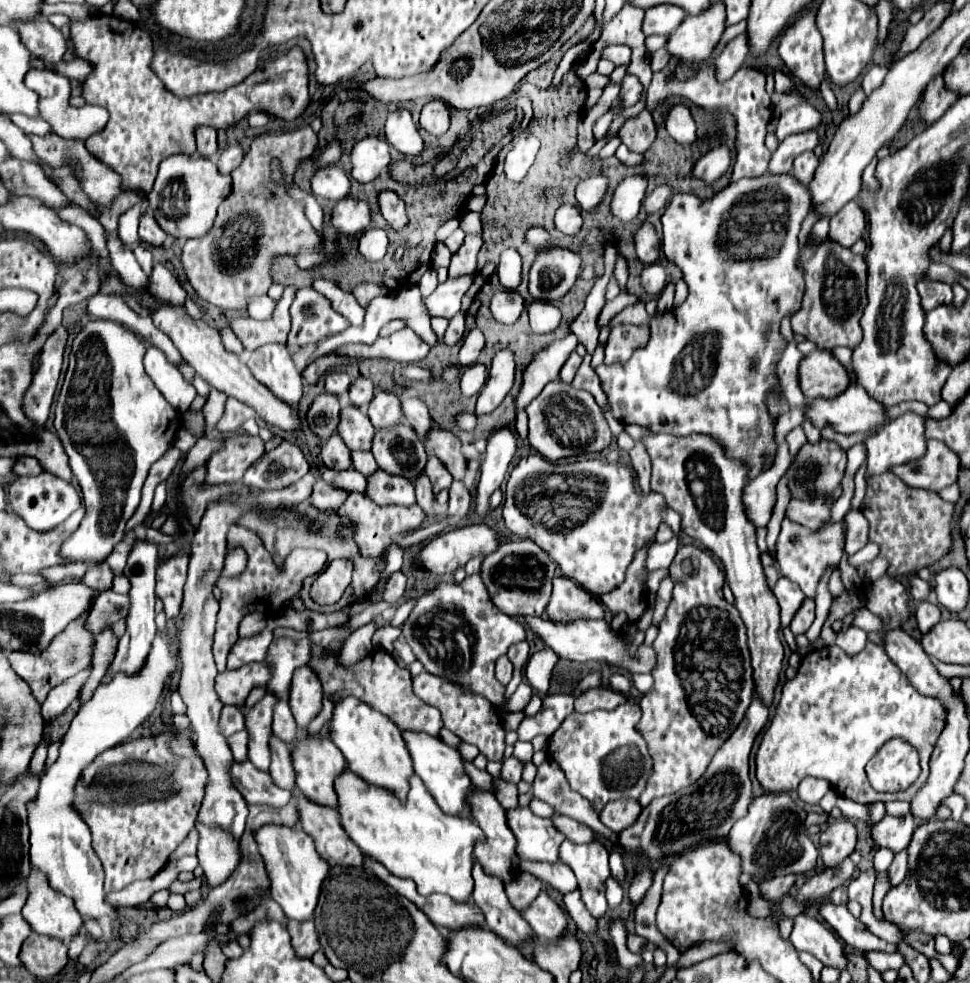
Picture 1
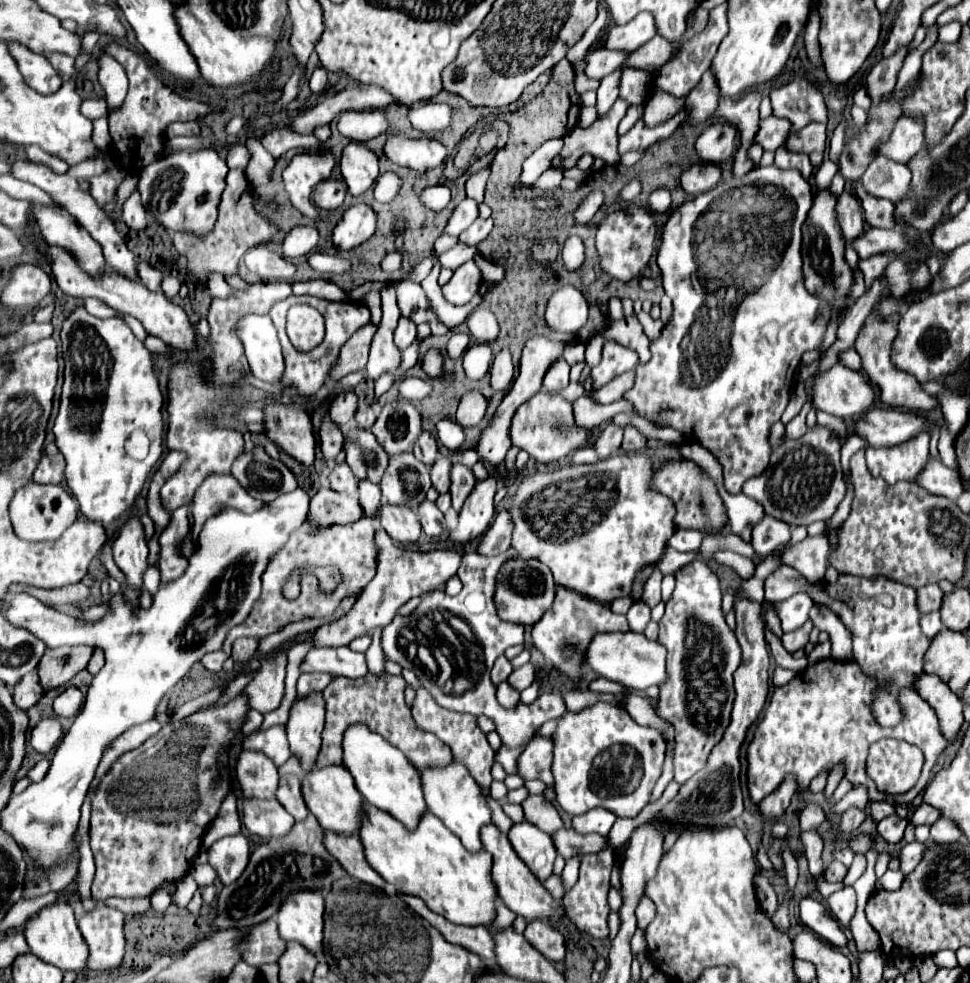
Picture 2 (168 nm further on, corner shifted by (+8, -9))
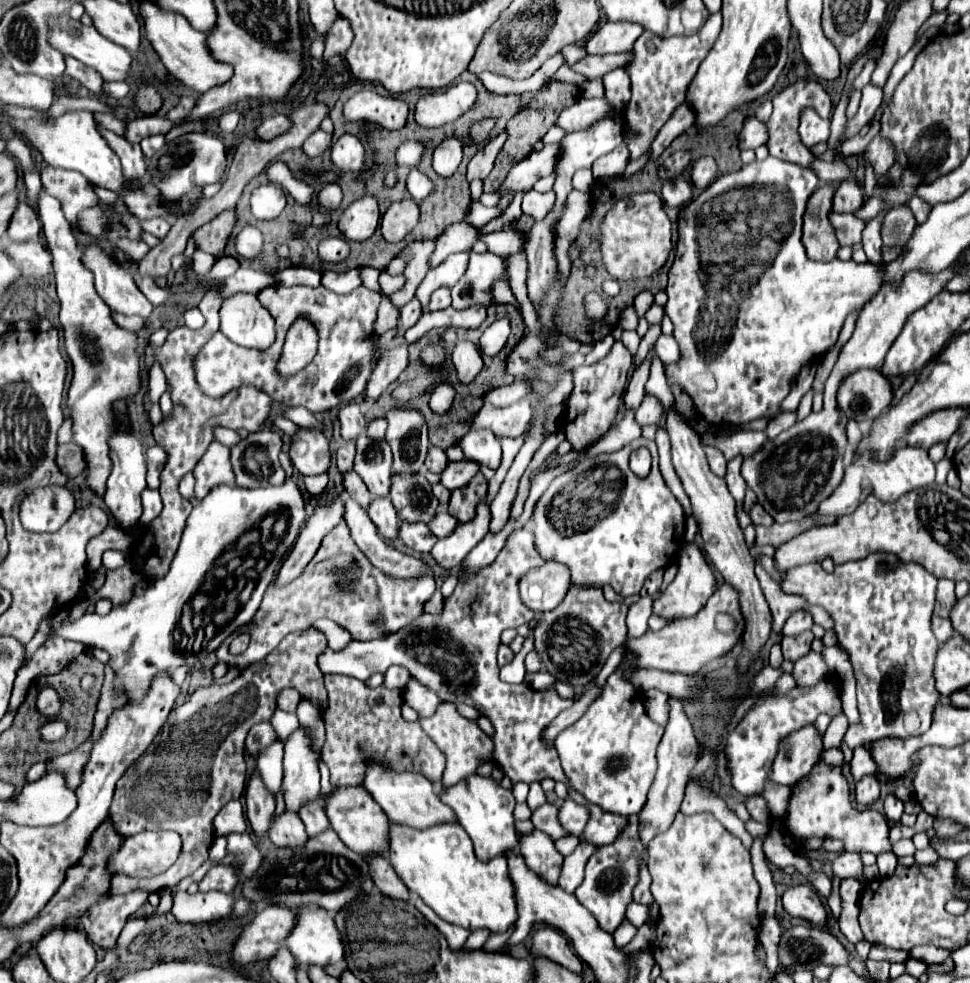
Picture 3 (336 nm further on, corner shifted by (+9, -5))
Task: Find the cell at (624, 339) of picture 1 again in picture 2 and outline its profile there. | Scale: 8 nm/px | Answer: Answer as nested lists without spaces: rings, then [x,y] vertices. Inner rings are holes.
[[[608,339],[602,351],[602,363],[592,369],[592,391],[604,387],[614,377],[634,369],[638,365],[638,353]]]

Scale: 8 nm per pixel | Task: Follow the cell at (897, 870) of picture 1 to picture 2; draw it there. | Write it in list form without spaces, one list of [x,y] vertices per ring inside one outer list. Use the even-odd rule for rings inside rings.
[[[916,841],[904,845],[900,851],[900,869],[904,873],[910,873],[922,861],[926,847],[928,847],[928,843],[916,843]]]

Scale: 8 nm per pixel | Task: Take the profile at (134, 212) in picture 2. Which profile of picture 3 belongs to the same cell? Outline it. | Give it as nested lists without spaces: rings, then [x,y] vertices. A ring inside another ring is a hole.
[[[99,127],[99,131],[107,139],[109,147],[121,159],[125,179],[129,179],[129,183],[133,181],[133,187],[137,187],[137,183],[143,183],[145,181],[145,157],[141,153],[141,147],[139,145],[133,147],[131,143],[127,143],[121,135],[115,135],[113,131],[101,129],[101,127]]]

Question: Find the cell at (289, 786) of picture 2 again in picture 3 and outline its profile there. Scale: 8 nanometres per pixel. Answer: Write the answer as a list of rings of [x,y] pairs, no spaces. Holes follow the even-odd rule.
[[[315,799],[313,803],[305,803],[305,807],[301,807],[301,811],[299,811],[299,817],[305,823],[305,829],[309,831],[309,835],[317,835],[325,827],[329,827],[329,819],[327,819],[319,799]]]

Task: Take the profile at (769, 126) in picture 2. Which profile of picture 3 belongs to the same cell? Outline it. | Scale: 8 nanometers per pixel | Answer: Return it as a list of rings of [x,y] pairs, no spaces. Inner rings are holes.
[[[749,117],[743,123],[743,129],[739,133],[739,149],[757,149],[759,145],[765,145],[769,139],[767,123],[759,121],[757,117]]]

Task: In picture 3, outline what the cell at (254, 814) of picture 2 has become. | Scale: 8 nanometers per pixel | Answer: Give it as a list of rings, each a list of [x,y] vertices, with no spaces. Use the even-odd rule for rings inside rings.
[[[283,811],[281,815],[275,815],[269,829],[267,837],[277,845],[277,847],[297,847],[307,841],[307,833],[303,827],[303,821],[299,819],[297,813],[293,811]]]

